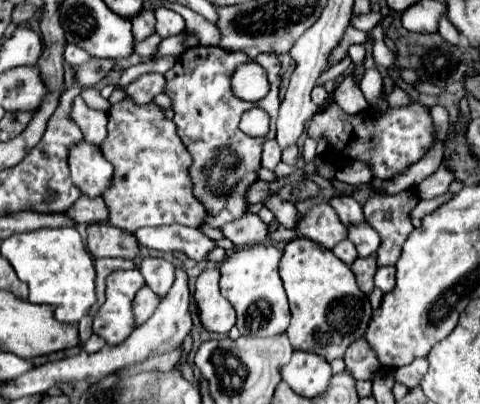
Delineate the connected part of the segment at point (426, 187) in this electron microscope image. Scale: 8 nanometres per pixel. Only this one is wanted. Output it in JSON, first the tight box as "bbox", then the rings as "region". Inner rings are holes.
{"bbox":[416,167,454,199],"region":[[[438,167],[438,171],[424,179],[418,187],[416,187],[416,193],[420,199],[434,199],[434,197],[440,197],[448,191],[448,185],[452,183],[454,175],[446,169],[446,167]]]}

